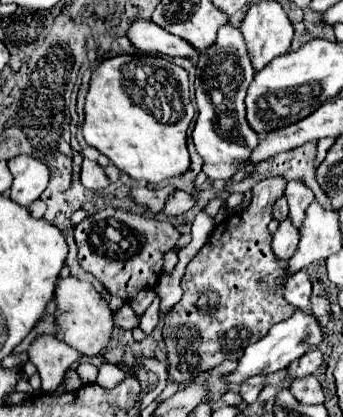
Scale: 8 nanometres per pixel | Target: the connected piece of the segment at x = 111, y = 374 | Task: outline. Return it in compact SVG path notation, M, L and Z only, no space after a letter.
M104 363L104 365L100 365L100 369L98 369L96 385L104 387L104 389L114 389L124 377L126 377L126 373L120 371L116 365L112 365L112 363Z

